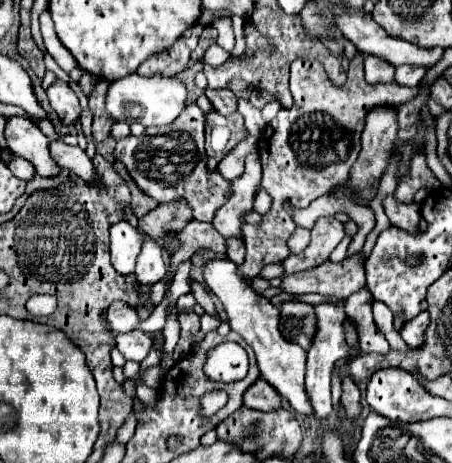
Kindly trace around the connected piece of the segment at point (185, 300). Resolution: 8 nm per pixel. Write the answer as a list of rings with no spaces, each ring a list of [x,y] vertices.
[[[192,293],[188,295],[182,295],[178,301],[176,301],[176,315],[180,317],[180,313],[186,313],[186,311],[192,311],[196,305],[196,299]]]

